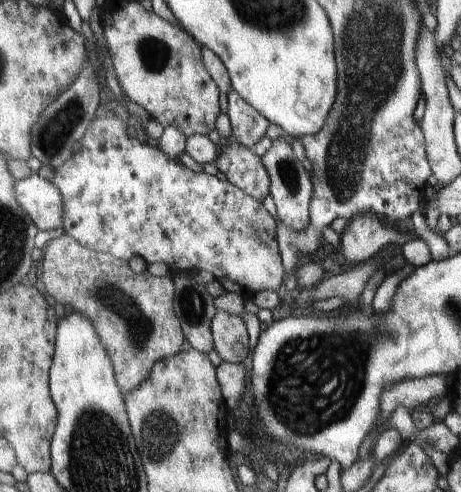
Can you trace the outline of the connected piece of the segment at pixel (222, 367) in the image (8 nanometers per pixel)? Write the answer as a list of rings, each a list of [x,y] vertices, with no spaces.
[[[222,361],[216,367],[216,377],[229,412],[241,403],[245,393],[246,370],[243,363],[229,363]]]

